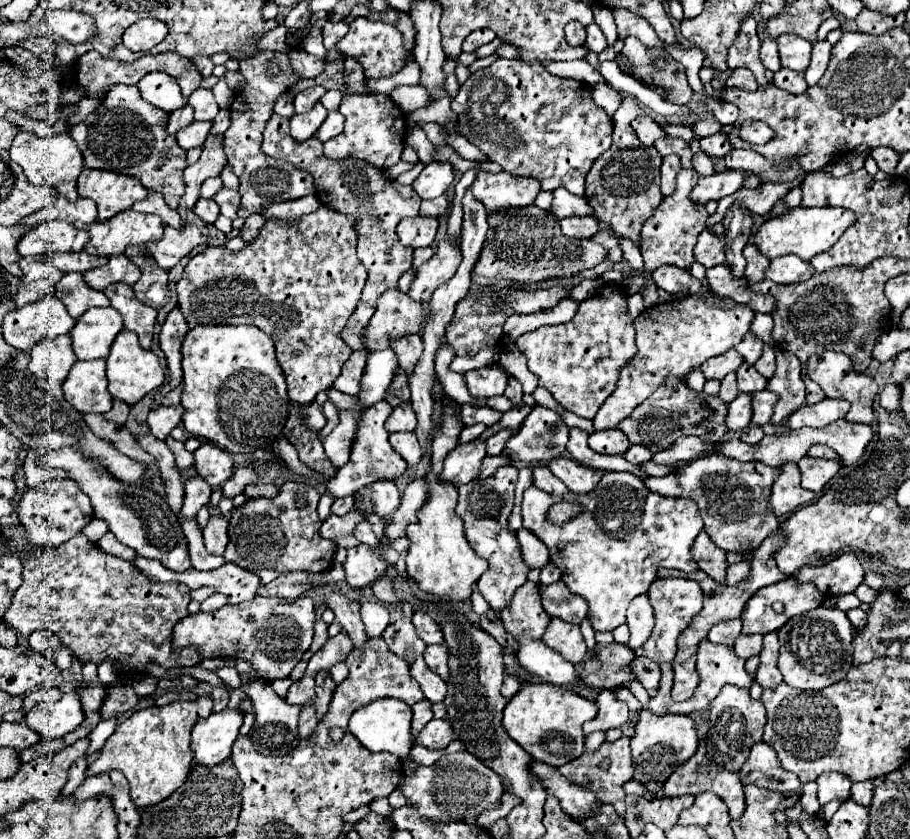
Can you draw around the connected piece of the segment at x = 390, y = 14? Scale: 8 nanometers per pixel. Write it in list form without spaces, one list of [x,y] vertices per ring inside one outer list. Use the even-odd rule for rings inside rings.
[[[386,9],[386,11],[378,13],[378,15],[380,15],[382,21],[396,21],[394,27],[398,27],[398,31],[402,33],[404,49],[406,49],[407,55],[410,56],[416,36],[416,30],[414,29],[410,17],[408,17],[404,11],[394,11],[394,9]]]

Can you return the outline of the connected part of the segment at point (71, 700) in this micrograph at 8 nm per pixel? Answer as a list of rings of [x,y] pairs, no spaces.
[[[66,693],[54,703],[34,705],[26,713],[24,723],[46,739],[60,739],[66,733],[74,731],[82,719],[84,713],[80,707],[80,697],[76,693]]]

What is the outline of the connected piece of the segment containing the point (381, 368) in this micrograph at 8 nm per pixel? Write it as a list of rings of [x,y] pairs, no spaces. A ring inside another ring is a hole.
[[[392,349],[370,353],[362,377],[362,391],[360,391],[362,395],[358,395],[358,403],[362,403],[362,407],[370,407],[372,403],[384,399],[384,393],[390,387],[396,369],[398,369],[398,357]]]

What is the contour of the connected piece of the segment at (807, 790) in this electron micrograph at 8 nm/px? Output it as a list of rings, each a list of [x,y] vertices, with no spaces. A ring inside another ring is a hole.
[[[810,781],[804,785],[804,793],[801,797],[801,805],[807,813],[819,813],[821,805],[818,801],[818,795],[816,795],[816,783]]]

